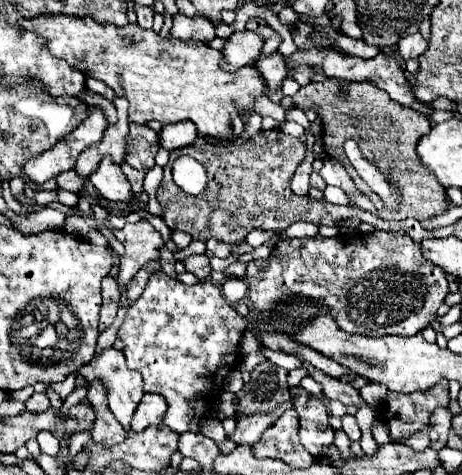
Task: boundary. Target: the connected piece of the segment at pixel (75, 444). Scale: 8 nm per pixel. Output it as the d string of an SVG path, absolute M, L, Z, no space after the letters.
M75 432L75 434L71 434L71 438L69 438L69 450L71 450L71 458L87 444L91 440L91 434L89 432Z

